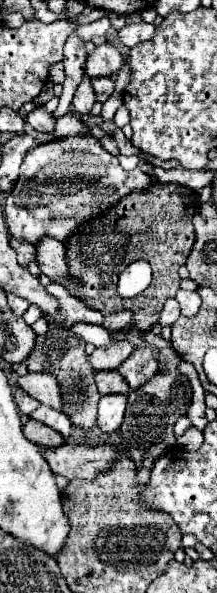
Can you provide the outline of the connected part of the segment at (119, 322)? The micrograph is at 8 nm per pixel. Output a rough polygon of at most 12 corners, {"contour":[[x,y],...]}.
{"contour":[[122,309],[106,315],[102,327],[110,331],[128,327],[134,311]]}

